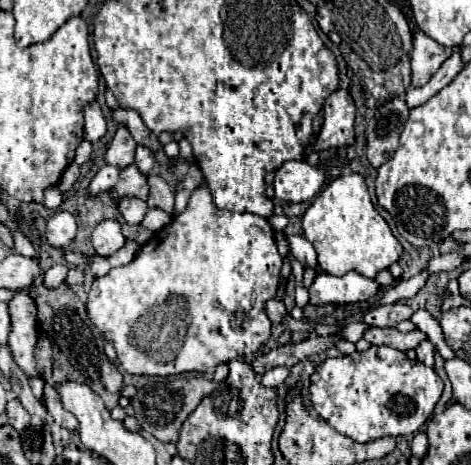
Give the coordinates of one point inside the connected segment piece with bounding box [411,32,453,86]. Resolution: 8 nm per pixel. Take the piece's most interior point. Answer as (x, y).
(427, 57)

